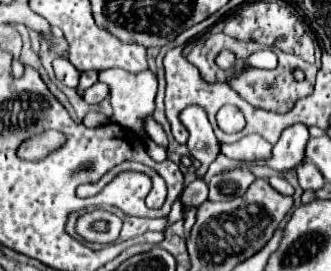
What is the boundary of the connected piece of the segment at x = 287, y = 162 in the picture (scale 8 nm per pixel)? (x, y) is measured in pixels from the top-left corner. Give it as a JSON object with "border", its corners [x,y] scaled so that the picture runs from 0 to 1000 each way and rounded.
{"border":[[[882,458],[852,487],[846,517],[828,531],[816,590],[749,598],[749,613],[816,613],[834,635],[888,627],[918,590],[924,509],[931,509],[931,472],[918,458]]]}

